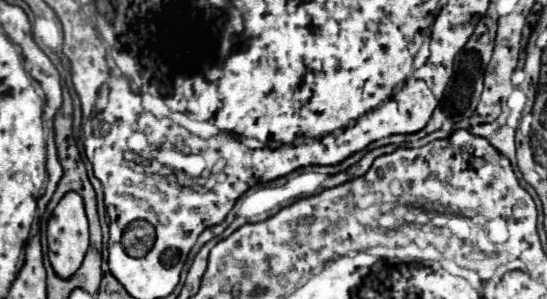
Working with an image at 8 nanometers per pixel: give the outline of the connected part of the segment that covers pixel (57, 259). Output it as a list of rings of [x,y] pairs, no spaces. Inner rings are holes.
[[[69,192],[63,196],[63,200],[53,210],[53,216],[47,226],[47,240],[49,240],[49,262],[55,270],[55,274],[63,280],[71,278],[79,266],[83,264],[85,252],[89,248],[89,228],[87,228],[87,216],[83,210],[83,198],[77,192]]]

